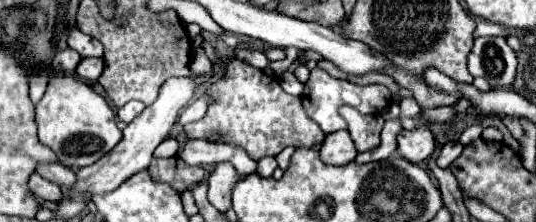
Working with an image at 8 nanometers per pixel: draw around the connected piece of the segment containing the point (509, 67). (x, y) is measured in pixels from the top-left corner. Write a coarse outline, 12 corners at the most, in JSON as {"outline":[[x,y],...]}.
{"outline":[[479,37],[469,73],[511,87],[517,57],[505,37]]}

